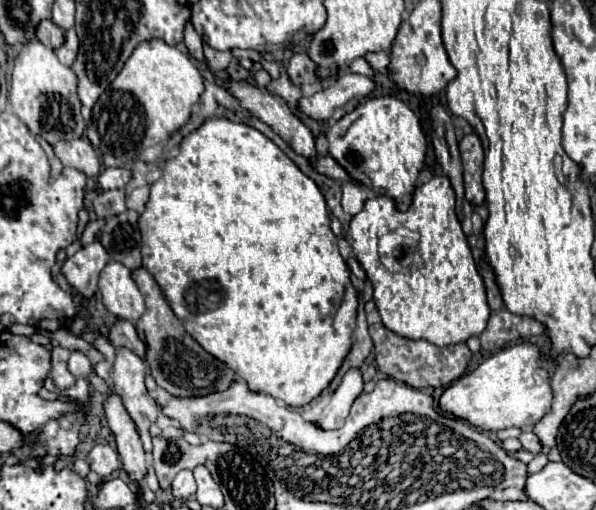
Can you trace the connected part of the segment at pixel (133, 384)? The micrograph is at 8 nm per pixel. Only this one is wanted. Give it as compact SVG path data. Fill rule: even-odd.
M119 348L115 366L113 366L113 392L121 398L127 414L139 426L140 437L146 453L152 452L152 441L149 426L159 414L159 406L149 398L145 388L145 364L127 348Z

